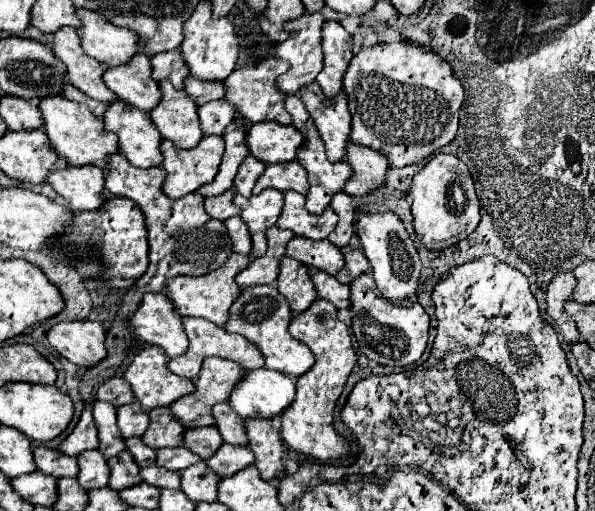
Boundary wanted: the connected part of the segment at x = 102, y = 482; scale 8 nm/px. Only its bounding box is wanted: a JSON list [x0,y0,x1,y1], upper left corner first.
[77,450,109,490]

